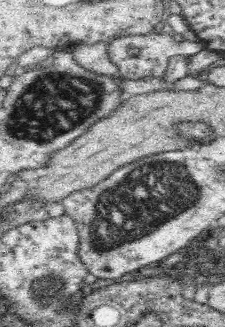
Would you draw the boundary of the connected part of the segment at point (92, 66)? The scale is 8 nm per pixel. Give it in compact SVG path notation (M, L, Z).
M99 42L89 43L88 45L78 45L72 52L74 59L96 73L107 75L119 74L118 65L110 59L110 43Z

